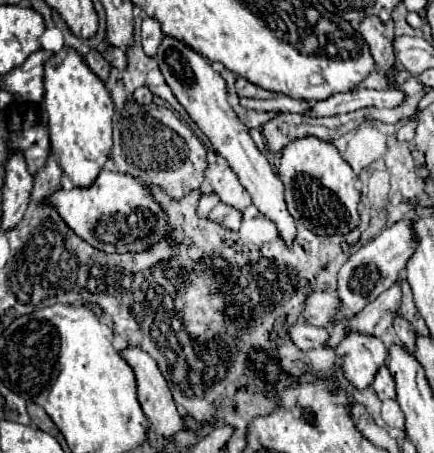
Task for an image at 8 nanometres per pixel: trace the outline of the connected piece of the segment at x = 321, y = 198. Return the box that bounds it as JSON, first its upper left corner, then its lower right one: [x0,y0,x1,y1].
[278,137,360,235]

